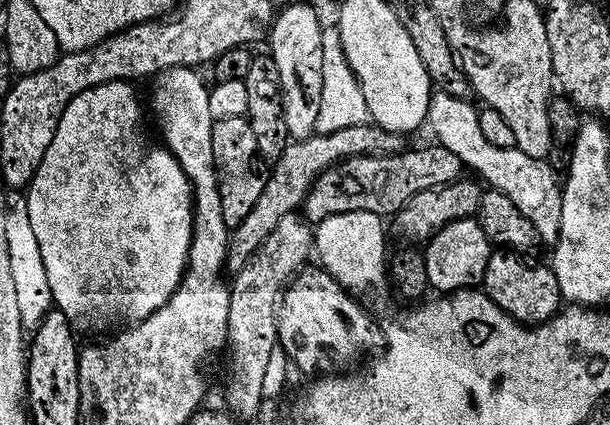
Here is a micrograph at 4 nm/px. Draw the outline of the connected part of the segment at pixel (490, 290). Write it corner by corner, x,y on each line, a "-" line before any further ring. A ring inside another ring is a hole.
503,247
497,248
486,263
486,275
482,282
482,292
504,313
509,313
514,320
525,327
543,325
555,317
562,308
562,298
558,279
547,265
527,265
521,254

